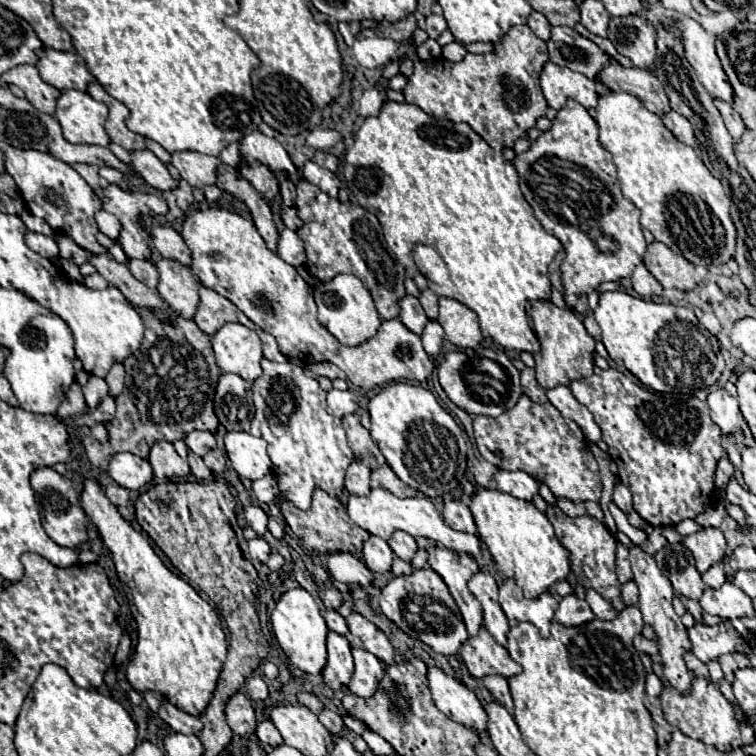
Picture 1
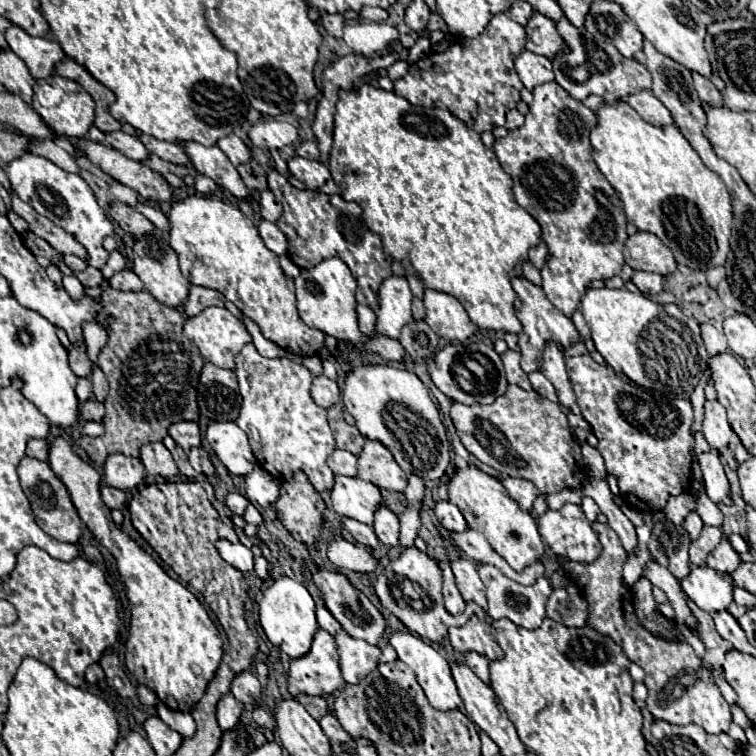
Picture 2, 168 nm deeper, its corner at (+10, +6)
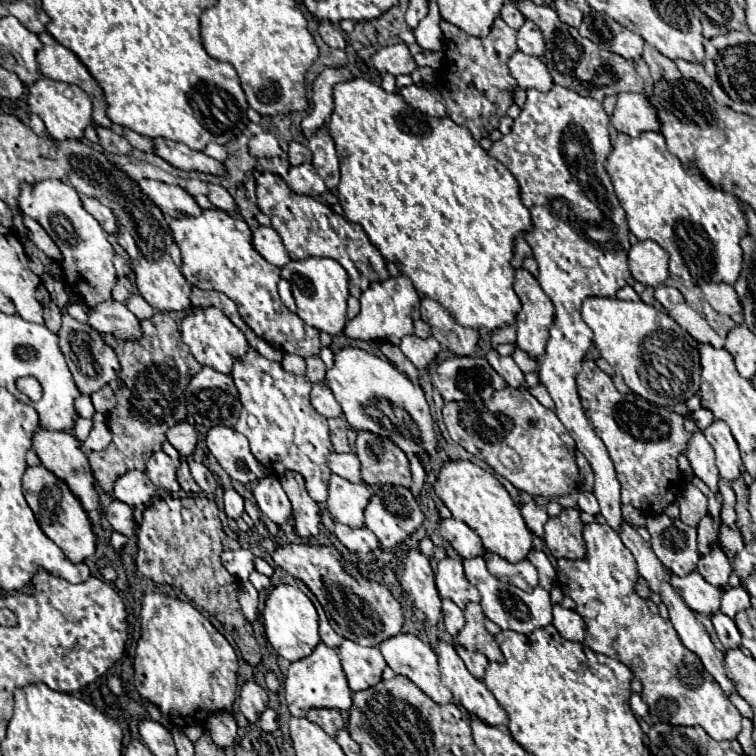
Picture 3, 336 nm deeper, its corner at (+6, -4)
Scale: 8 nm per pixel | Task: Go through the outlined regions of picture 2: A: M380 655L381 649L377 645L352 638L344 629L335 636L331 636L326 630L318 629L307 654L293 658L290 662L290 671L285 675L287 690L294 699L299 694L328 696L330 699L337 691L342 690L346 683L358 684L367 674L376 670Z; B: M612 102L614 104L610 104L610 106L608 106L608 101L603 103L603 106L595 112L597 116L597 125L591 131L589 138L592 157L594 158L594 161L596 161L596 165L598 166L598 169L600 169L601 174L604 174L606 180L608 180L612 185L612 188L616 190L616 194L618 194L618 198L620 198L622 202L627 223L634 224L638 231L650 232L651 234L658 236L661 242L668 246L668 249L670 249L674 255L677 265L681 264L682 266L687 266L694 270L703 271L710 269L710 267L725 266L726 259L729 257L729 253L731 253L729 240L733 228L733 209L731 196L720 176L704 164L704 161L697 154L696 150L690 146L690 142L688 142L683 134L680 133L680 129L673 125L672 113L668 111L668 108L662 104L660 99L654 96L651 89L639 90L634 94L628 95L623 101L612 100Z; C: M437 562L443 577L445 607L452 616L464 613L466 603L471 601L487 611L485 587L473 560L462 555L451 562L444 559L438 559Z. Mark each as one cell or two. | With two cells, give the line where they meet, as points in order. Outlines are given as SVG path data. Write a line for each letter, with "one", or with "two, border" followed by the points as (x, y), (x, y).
A: two, border (335, 636), (334, 641), (338, 655), (339, 670), (346, 682)
B: two, border (623, 101), (645, 121), (659, 126), (672, 125)
C: two, border (449, 561), (448, 564), (455, 588), (465, 603)

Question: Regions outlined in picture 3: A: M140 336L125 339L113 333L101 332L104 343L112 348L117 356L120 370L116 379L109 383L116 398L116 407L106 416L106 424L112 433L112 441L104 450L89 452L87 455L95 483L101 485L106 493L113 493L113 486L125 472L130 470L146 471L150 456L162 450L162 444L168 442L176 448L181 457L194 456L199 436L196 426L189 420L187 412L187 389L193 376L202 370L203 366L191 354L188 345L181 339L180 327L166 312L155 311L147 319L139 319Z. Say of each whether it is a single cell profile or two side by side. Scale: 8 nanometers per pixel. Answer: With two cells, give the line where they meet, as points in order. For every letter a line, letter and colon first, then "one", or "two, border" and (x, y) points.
A: two, border (188, 420), (179, 421), (173, 425), (165, 433), (167, 439)

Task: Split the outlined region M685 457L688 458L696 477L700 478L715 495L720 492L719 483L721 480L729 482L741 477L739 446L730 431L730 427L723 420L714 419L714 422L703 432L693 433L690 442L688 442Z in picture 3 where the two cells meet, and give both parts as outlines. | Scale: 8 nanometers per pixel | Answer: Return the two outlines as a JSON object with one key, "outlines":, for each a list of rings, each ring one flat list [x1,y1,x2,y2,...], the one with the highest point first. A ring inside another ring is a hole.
{"outlines":[[[714,419,714,422,702,432,715,453,715,464,722,480,734,481,741,477,741,454,739,446,726,422]],[[693,433,688,442,685,455,689,460,693,473,700,478,715,495,720,492,719,483,722,480,715,464,715,453,712,445,707,442,704,434]]]}

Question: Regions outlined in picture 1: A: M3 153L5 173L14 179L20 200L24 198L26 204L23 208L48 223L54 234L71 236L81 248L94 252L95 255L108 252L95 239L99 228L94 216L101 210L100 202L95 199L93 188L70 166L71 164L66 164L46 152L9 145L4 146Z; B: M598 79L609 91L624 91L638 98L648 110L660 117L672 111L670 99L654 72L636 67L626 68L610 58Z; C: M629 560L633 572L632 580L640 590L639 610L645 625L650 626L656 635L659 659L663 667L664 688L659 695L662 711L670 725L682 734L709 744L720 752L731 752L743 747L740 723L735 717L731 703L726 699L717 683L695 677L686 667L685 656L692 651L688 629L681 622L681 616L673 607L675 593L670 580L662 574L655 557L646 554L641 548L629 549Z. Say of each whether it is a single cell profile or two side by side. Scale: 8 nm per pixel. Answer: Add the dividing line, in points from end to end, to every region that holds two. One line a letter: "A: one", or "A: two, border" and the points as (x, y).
A: one
B: one
C: two, border (694, 676), (691, 680), (690, 691), (686, 695), (681, 694), (674, 687), (664, 682)

